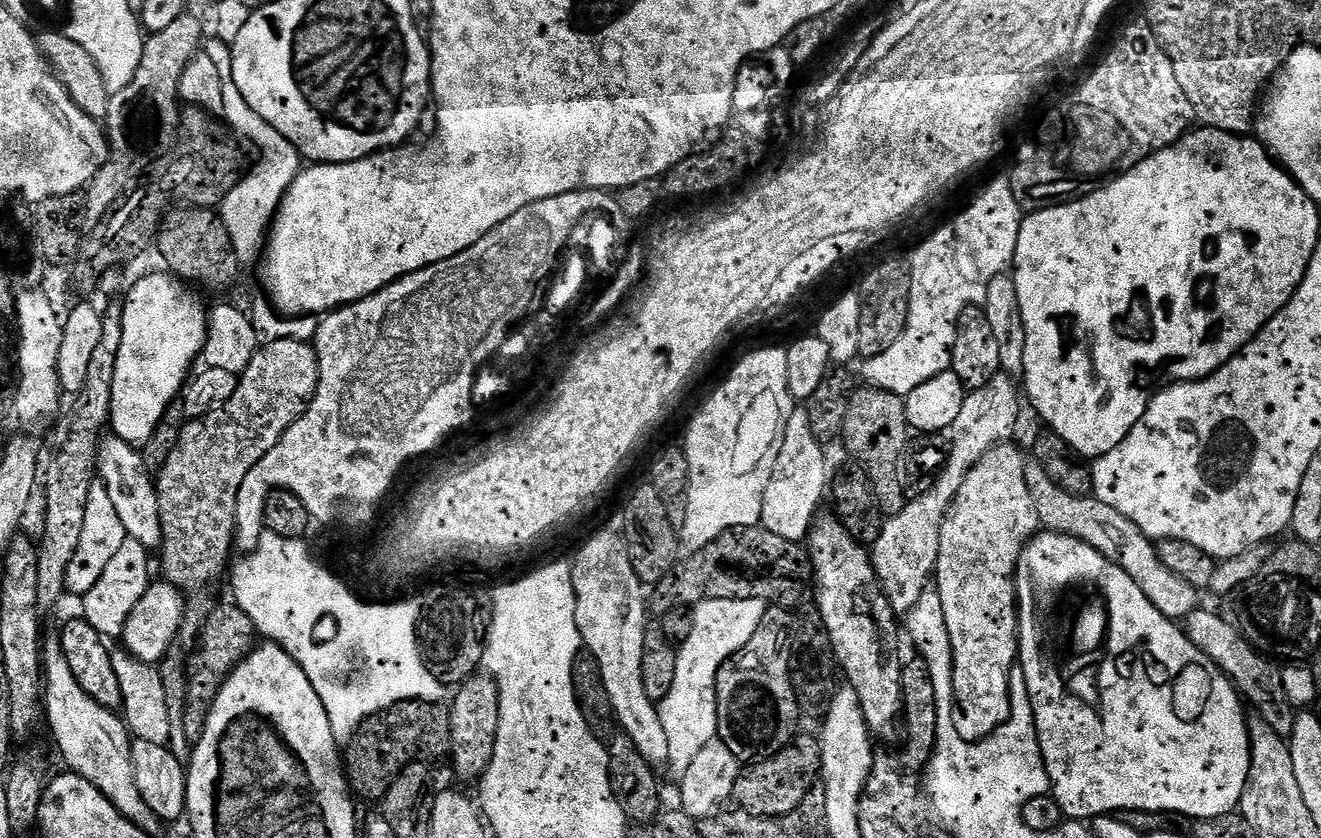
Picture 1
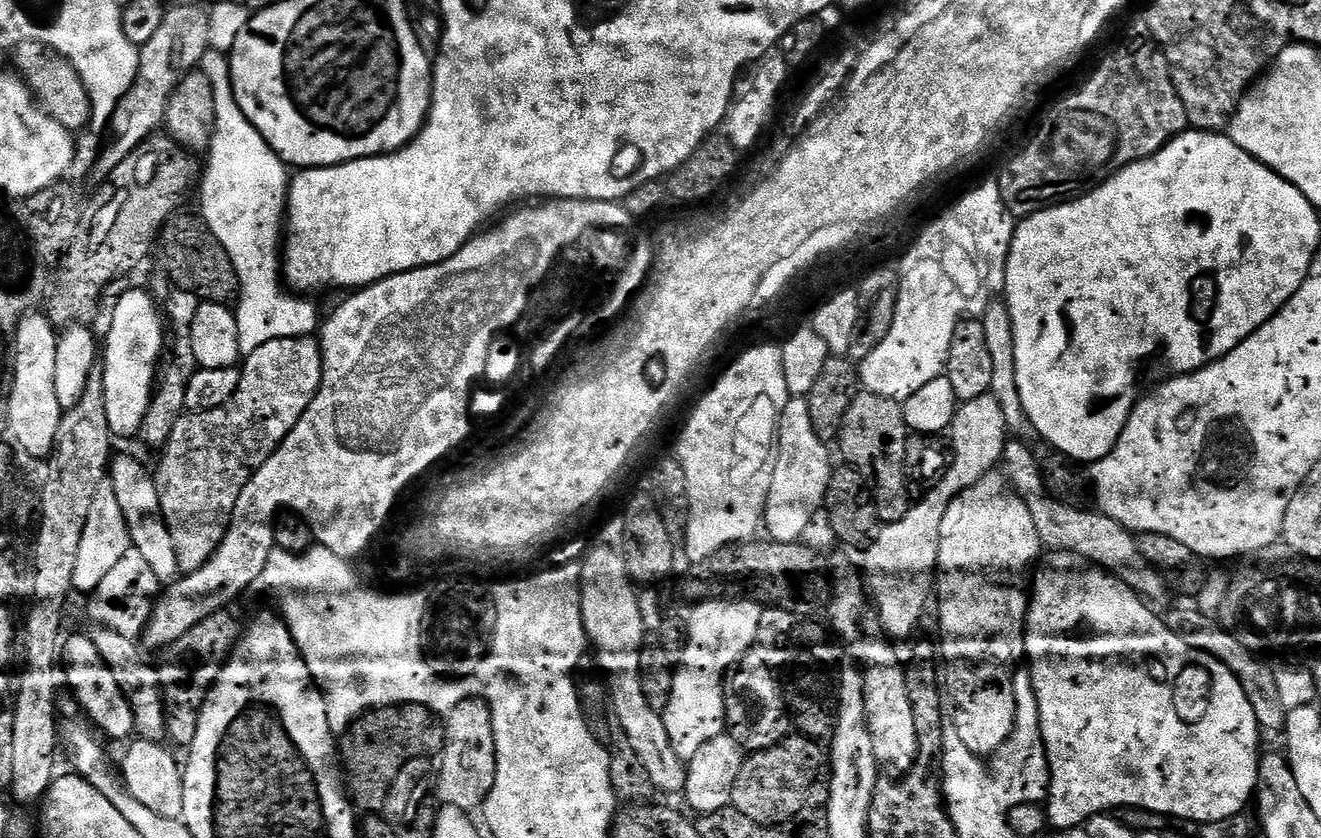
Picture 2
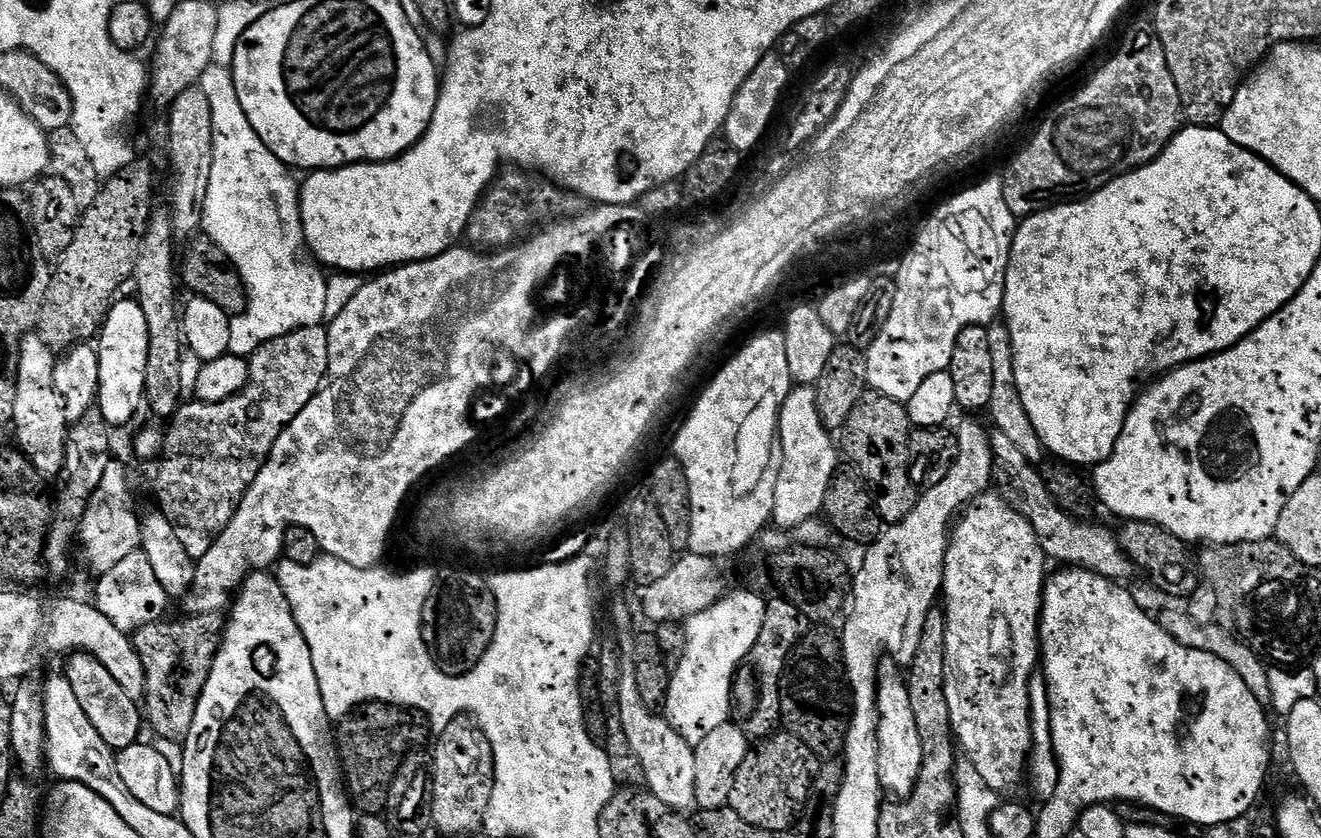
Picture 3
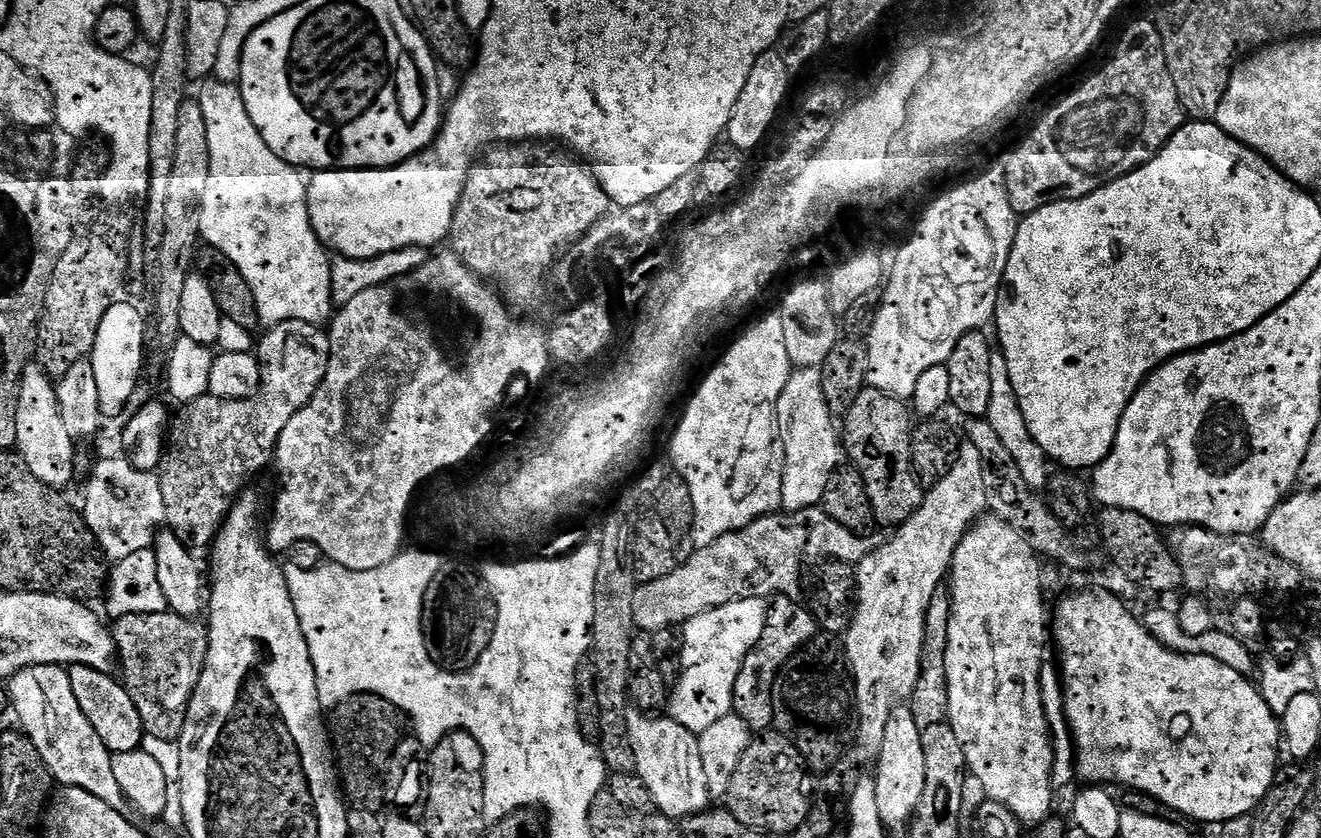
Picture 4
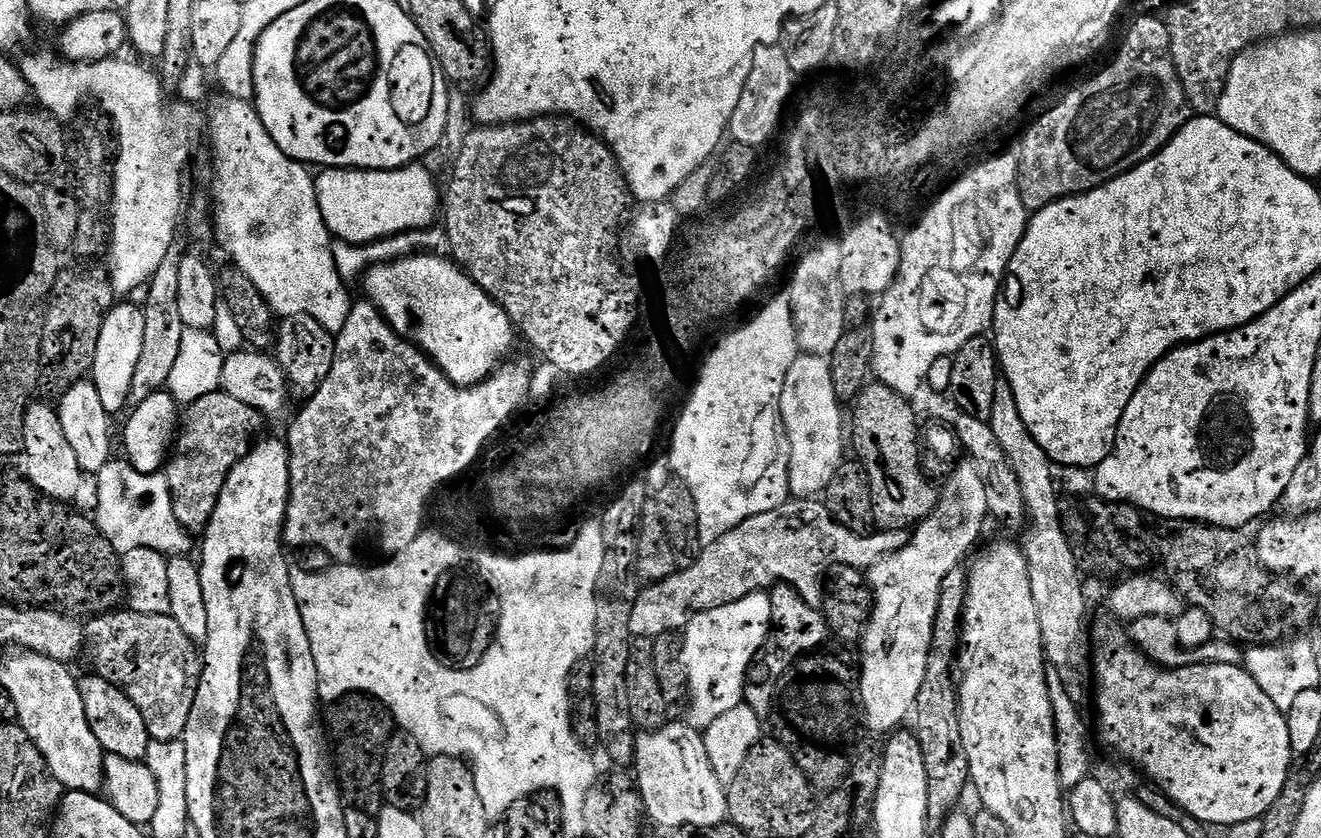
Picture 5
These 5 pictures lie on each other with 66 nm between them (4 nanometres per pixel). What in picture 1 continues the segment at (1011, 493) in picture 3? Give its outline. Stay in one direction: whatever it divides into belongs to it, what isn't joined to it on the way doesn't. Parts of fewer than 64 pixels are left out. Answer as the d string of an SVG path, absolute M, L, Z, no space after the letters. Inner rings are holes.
M1035 462L1025 463L1026 482L1030 486L1030 494L1034 498L1034 506L1040 515L1041 525L1049 532L1060 532L1063 536L1073 536L1086 546L1094 546L1098 554L1102 554L1114 566L1122 566L1134 582L1154 602L1154 606L1166 618L1177 622L1187 621L1191 612L1197 611L1196 596L1198 589L1182 582L1178 574L1170 571L1162 562L1162 558L1156 553L1156 544L1148 539L1148 536L1134 522L1122 518L1114 506L1106 506L1106 502L1093 498L1091 495L1071 496L1066 494L1050 478L1046 478L1046 470Z

